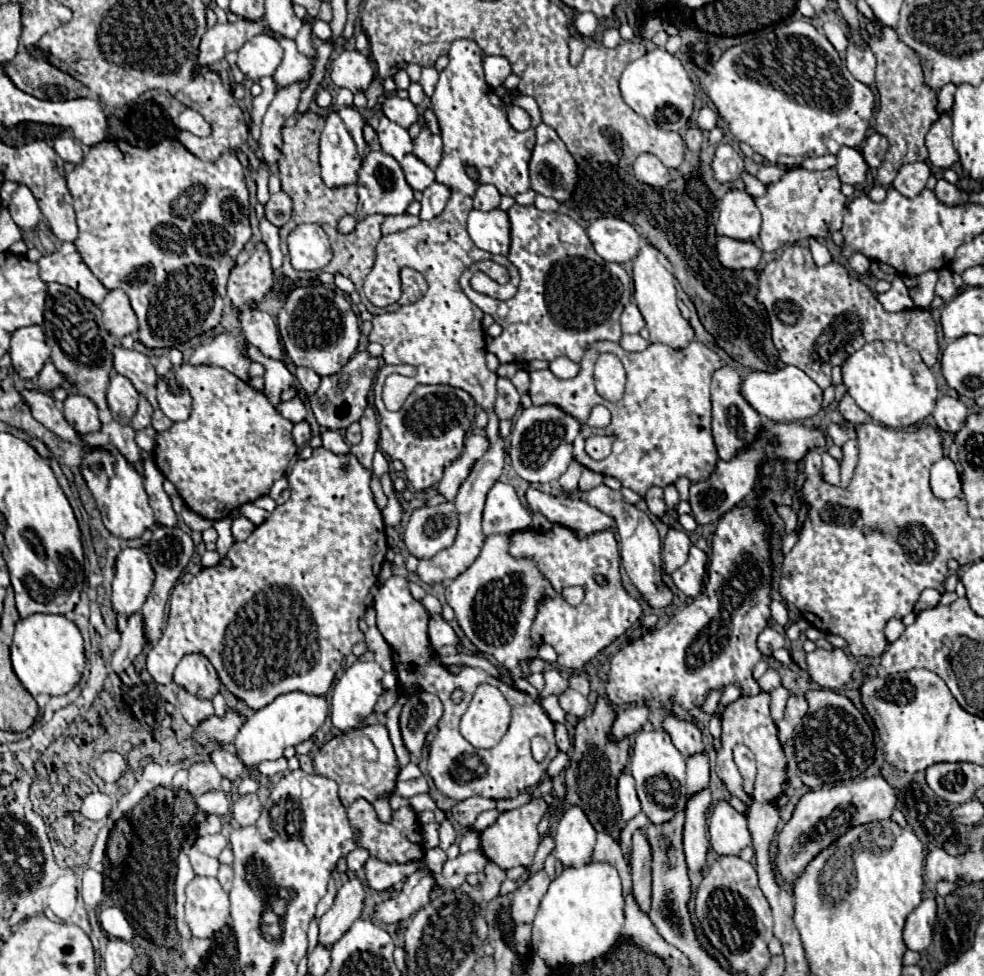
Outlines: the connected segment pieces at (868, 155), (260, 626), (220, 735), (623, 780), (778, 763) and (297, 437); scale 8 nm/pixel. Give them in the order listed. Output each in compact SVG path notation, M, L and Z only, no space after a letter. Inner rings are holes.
M872 132L872 134L866 138L864 146L862 146L862 156L864 156L866 164L868 164L870 168L878 168L878 166L882 164L882 160L884 160L886 148L888 148L888 140L886 140L882 134Z
M370 406L364 410L360 426L362 442L350 448L352 454L338 456L326 448L316 448L308 460L298 460L294 464L288 476L290 500L276 506L272 516L256 526L248 540L228 550L226 558L234 568L226 568L224 564L202 568L192 582L178 582L174 586L166 628L146 656L146 670L154 682L170 684L180 658L204 654L212 662L222 684L252 710L268 706L276 696L286 692L300 690L324 696L330 690L344 656L352 652L354 644L364 640L358 622L366 614L366 596L370 588L376 586L388 552L380 514L380 508L386 506L386 496L380 482L372 480L372 470L368 470L380 440L376 412Z
M228 710L224 718L208 718L204 720L196 732L194 732L194 740L202 742L202 744L208 744L208 742L214 742L214 744L228 744L234 740L234 736L238 734L240 726L242 726L244 718L238 716L234 710Z
M622 772L618 778L618 802L622 818L628 822L636 814L640 814L640 800L634 790L634 778L630 772Z
M760 690L758 694L752 696L740 696L736 702L728 704L722 712L722 750L716 756L716 774L720 780L726 784L728 792L736 798L740 798L744 804L750 804L752 800L758 802L772 802L784 794L790 784L788 784L788 762L784 756L784 750L778 740L778 730L774 720L770 718L770 694ZM738 742L746 742L748 748L756 754L756 764L758 764L758 776L752 794L744 792L742 786L742 776L738 774L738 768L732 760L732 748Z
M306 420L298 422L298 424L294 426L294 430L292 430L292 436L294 436L294 442L296 442L300 448L304 448L304 446L310 442L310 424L308 424Z

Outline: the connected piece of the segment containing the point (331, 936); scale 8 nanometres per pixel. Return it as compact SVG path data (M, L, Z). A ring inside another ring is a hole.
M348 870L346 874L348 882L338 890L330 910L320 918L320 938L318 938L320 944L330 946L336 940L340 940L342 934L352 926L354 920L360 918L364 910L364 900L366 900L364 886L352 870Z

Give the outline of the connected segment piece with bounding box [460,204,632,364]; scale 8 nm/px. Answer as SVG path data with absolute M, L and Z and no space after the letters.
M514 204L508 216L512 230L510 262L520 272L516 296L506 302L482 296L472 292L468 270L460 276L464 294L502 326L502 334L488 344L488 352L496 354L500 364L528 364L532 360L554 360L560 356L580 362L590 342L618 342L622 336L618 318L624 304L632 298L630 278L624 268L616 262L604 262L598 254L594 256L594 246L586 230L566 214Z

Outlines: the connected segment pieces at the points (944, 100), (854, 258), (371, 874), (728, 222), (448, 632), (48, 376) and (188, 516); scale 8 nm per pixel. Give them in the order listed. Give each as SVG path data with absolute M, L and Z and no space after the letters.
M946 84L946 86L940 90L940 94L938 94L938 110L940 110L940 112L952 108L954 92L956 92L956 86L954 86L954 84Z
M854 252L854 254L850 256L848 264L850 264L850 268L852 268L854 272L858 272L858 274L864 274L864 272L868 272L868 264L870 264L870 260L868 260L864 254L860 254L860 252Z
M368 858L364 868L366 868L366 878L370 888L388 890L394 884L402 882L412 872L416 872L420 866L424 866L424 858L406 862L406 864L390 864L390 862L380 862L378 858Z
M730 188L724 194L716 232L738 240L758 238L760 210L754 204L754 198L744 188Z
M432 616L428 624L428 636L430 636L430 646L434 652L438 652L446 644L458 644L458 636L452 630L452 626L442 618L442 616Z
M48 360L46 364L44 364L44 368L42 368L42 372L40 372L40 376L38 376L38 386L40 386L40 390L42 392L52 392L56 386L64 386L64 388L72 388L62 376L60 376L60 372L56 370L56 366Z
M184 508L180 517L192 532L204 532L206 528L212 528L212 526L214 526L214 522L212 522L212 520L204 518L204 516L198 516L198 514L196 514L196 512L192 512L190 508Z

